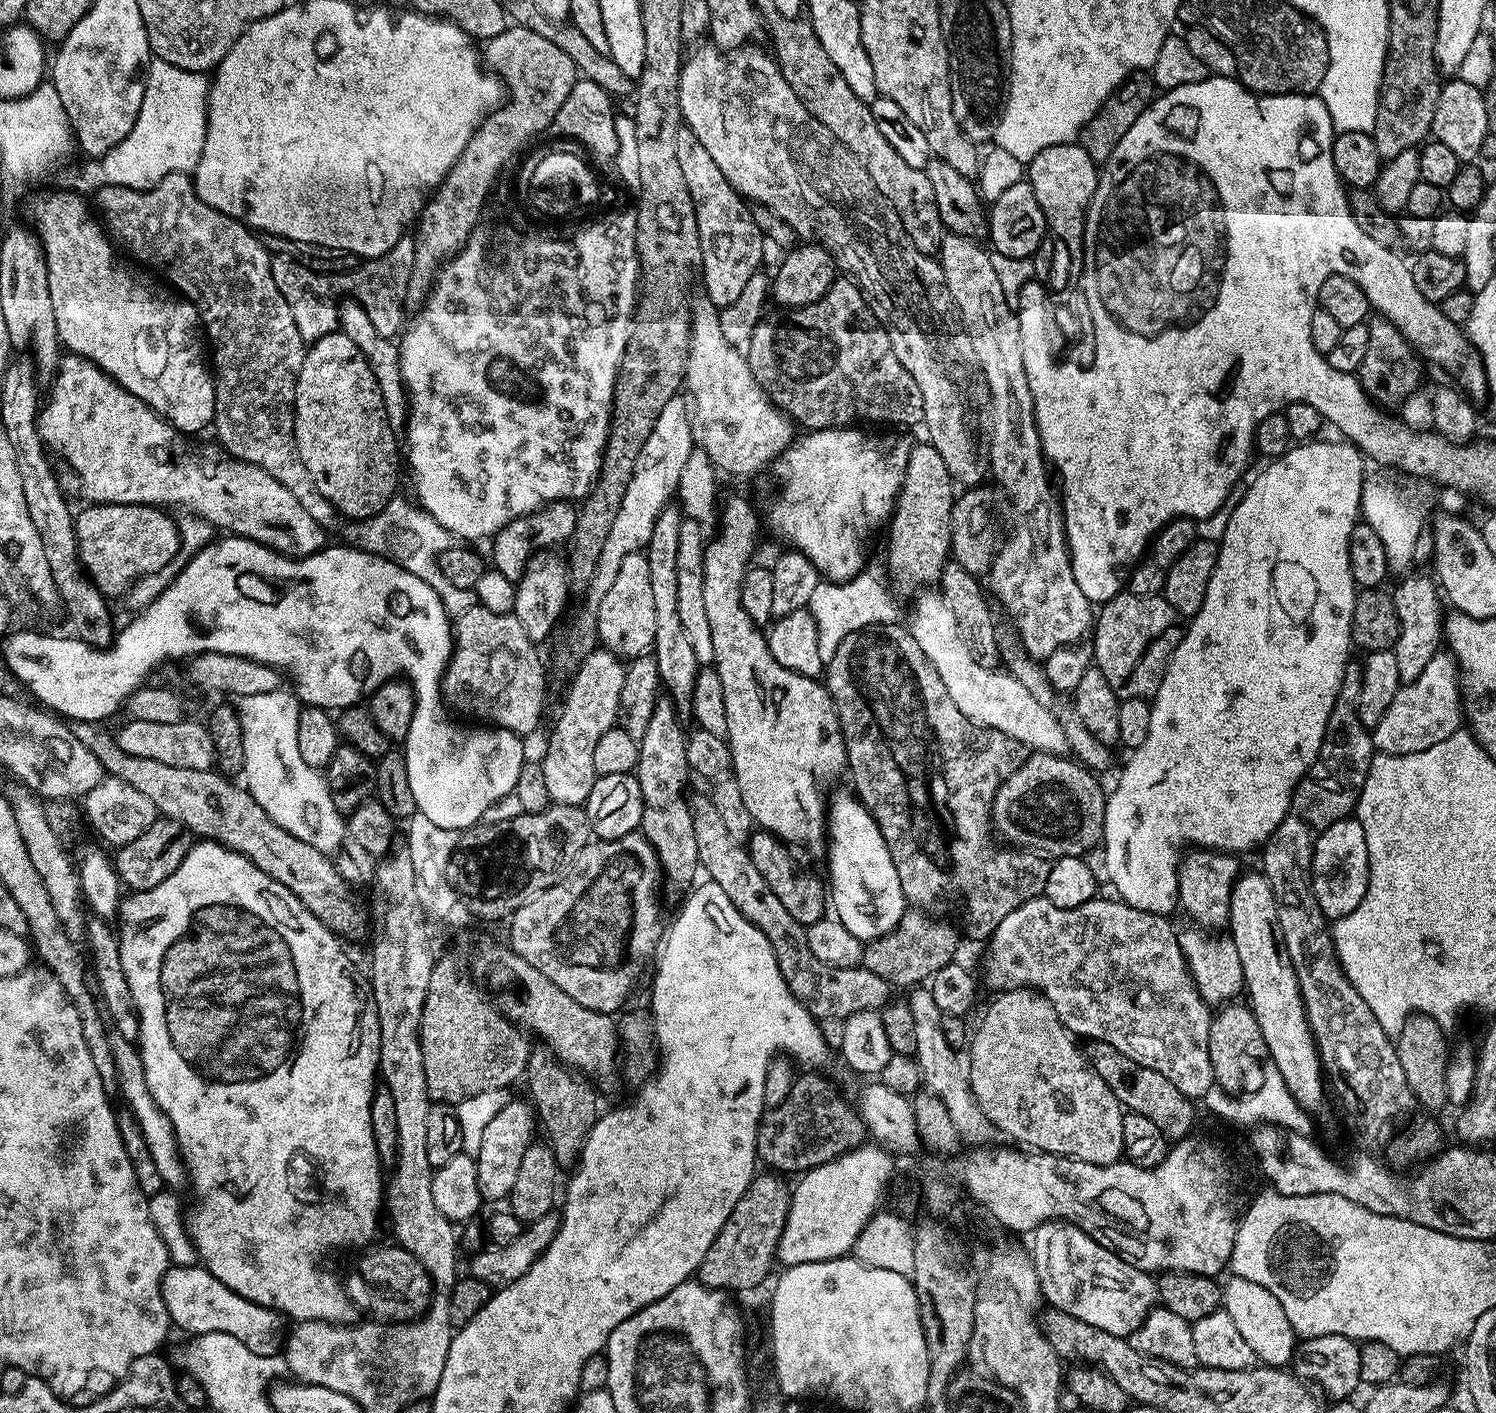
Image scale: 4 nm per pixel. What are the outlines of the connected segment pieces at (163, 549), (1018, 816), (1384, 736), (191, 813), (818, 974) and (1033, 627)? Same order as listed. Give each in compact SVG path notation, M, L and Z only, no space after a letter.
M92 504L84 507L88 508L77 511L74 516L80 564L105 598L123 597L143 576L167 569L167 564L175 558L180 548L180 532L175 522L164 513L167 511L159 507L151 504Z
M1032 752L1026 758L1026 762L1022 766L1018 766L1018 770L1014 770L1014 774L1010 774L1010 778L1006 778L1002 782L1002 786L996 792L996 797L992 799L993 829L995 829L1001 837L1004 835L1005 838L1008 839L1005 841L1008 842L1020 842L1016 840L1044 840L1045 850L1043 849L1043 851L1052 858L1059 858L1062 856L1084 856L1088 854L1088 851L1090 851L1095 844L1097 847L1097 845L1101 843L1104 835L1104 802L1106 799L1106 792L1105 789L1100 789L1100 784L1095 779L1099 780L1089 769L1085 768L1083 764L1077 762L1075 759L1069 758L1067 755L1055 756L1049 752Z
M1436 652L1414 682L1401 683L1398 694L1394 694L1394 702L1390 702L1386 714L1382 714L1382 722L1371 729L1373 749L1386 756L1418 754L1430 750L1430 746L1438 746L1438 742L1446 742L1446 738L1461 731L1465 719L1462 688L1458 683L1461 676L1451 652Z
M73 720L70 727L74 738L78 738L78 742L82 742L82 746L86 746L86 750L90 750L90 754L94 754L94 758L98 758L101 769L107 775L130 782L130 786L134 786L136 790L146 794L146 798L150 798L150 802L154 802L157 813L161 817L182 822L188 827L188 831L197 837L215 840L217 844L225 844L233 852L242 854L247 860L254 862L254 866L258 866L258 870L262 870L262 874L270 874L270 878L274 878L274 882L282 882L282 886L286 886L286 890L290 890L290 894L294 894L302 902L302 906L306 906L306 910L310 910L310 914L314 914L314 918L318 918L337 936L347 938L347 936L354 935L363 926L364 916L360 913L355 898L352 897L353 889L343 880L336 869L333 857L329 853L314 850L314 846L310 846L306 842L294 838L294 834L282 830L282 826L278 826L278 822L271 820L266 814L266 810L262 810L262 806L258 806L258 802L254 802L247 787L235 788L228 781L231 779L227 775L216 770L181 770L178 766L166 766L166 762L154 762L154 758L134 758L134 754L126 754L118 746L116 737L111 731L108 733L104 726L91 720Z
M711 795L692 796L688 808L694 818L694 842L698 842L698 858L702 869L711 883L722 886L726 898L734 902L734 906L762 934L766 934L766 942L774 949L774 958L778 958L778 970L782 970L782 978L786 986L790 986L790 994L810 1010L810 1014L821 1022L836 1020L843 1022L850 1014L859 1012L880 1012L889 1003L890 985L878 974L866 970L862 966L854 968L831 968L822 958L814 958L810 946L806 942L805 925L799 924L791 916L790 910L782 906L778 894L770 890L766 878L758 874L758 866L754 866L752 855L741 841L730 834L722 817L714 806Z
M948 234L940 241L938 259L940 268L944 271L948 293L952 296L952 303L970 338L970 346L974 346L974 354L978 354L980 368L986 374L986 382L990 386L992 395L992 441L988 455L990 476L1000 483L1001 490L1008 495L1008 500L1012 503L1012 533L1005 540L1003 537L992 563L990 592L1000 599L1005 614L1012 619L1011 627L1018 637L1020 647L1033 660L1043 662L1047 656L1054 654L1054 650L1062 650L1062 646L1081 643L1089 635L1094 624L1094 605L1086 598L1086 594L1082 594L1082 590L1078 590L1078 582L1074 582L1072 557L1068 551L1068 539L1064 529L1062 496L1054 483L1050 465L1044 459L1044 450L1036 425L1034 398L1030 390L1030 382L1026 382L1026 366L1022 366L1020 323L1014 308L1008 305L1010 296L1004 292L1002 283L994 272L989 253L985 250L983 252L980 247L981 245L975 240Z

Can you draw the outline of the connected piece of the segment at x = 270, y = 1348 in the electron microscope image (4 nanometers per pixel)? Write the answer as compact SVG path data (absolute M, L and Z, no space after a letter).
M203 1266L169 1267L167 1274L160 1279L160 1293L166 1302L166 1310L170 1314L173 1325L177 1329L180 1327L182 1331L188 1332L187 1334L192 1336L214 1334L215 1332L230 1334L234 1338L238 1338L238 1342L242 1342L242 1346L254 1350L254 1354L263 1356L277 1355L286 1343L286 1327L284 1328L286 1320L281 1313L276 1312L273 1308L258 1306L254 1302L242 1298L242 1294L234 1294L234 1290L230 1290L230 1286L218 1282L218 1278L214 1278L214 1274L210 1274Z

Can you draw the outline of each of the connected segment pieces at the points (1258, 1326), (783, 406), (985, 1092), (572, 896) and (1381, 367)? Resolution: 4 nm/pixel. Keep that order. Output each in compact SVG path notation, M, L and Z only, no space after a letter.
M1233 1275L1232 1281L1223 1285L1222 1308L1230 1314L1234 1326L1238 1326L1242 1338L1254 1350L1257 1361L1261 1365L1284 1368L1293 1359L1298 1347L1298 1337L1290 1326L1290 1318L1286 1318L1286 1310L1282 1310L1282 1302L1266 1290L1266 1286L1258 1286L1258 1282L1250 1282L1246 1278Z
M837 278L830 286L830 290L822 299L813 304L808 304L804 308L793 308L787 313L785 320L768 320L761 319L760 325L754 330L754 334L749 338L746 345L746 355L748 357L748 365L754 374L754 378L758 382L758 386L762 386L762 390L772 399L773 404L788 417L789 420L797 425L801 424L801 429L815 430L818 428L846 428L849 426L859 425L859 420L869 420L872 424L917 424L924 423L924 411L922 410L922 390L918 390L918 382L914 382L914 378L910 378L910 370L906 370L906 366L902 366L902 362L898 362L898 354L894 354L894 350L890 346L890 338L884 325L876 319L876 315L871 310L864 293L851 279Z
M1009 988L1008 991L999 993L997 1000L984 1012L980 1020L980 1029L973 1031L970 1036L970 1051L966 1056L966 1067L968 1069L968 1081L972 1083L972 1093L989 1122L996 1127L997 1133L1009 1136L1012 1141L1020 1146L1027 1146L1037 1152L1051 1152L1053 1154L1067 1154L1078 1160L1085 1160L1091 1164L1115 1164L1124 1156L1124 1139L1122 1138L1122 1126L1124 1125L1125 1109L1120 1100L1106 1086L1106 1082L1093 1070L1092 1065L1082 1048L1071 1032L1060 1023L1054 1006L1039 991L1031 988Z
M639 831L613 840L593 839L580 851L563 880L550 886L510 917L510 947L513 952L524 955L534 970L542 970L554 986L566 990L574 1002L586 1006L586 1010L619 1013L627 1005L624 1003L644 963L657 955L662 940L660 884L662 873L656 851Z
M1380 314L1375 318L1367 321L1368 329L1370 330L1370 342L1366 349L1366 358L1362 358L1362 366L1360 367L1358 377L1360 384L1365 390L1369 400L1375 402L1380 408L1384 410L1392 410L1390 408L1397 406L1404 406L1406 398L1417 392L1421 387L1420 384L1420 360L1415 348L1412 347L1403 331L1393 321L1389 320L1387 315Z

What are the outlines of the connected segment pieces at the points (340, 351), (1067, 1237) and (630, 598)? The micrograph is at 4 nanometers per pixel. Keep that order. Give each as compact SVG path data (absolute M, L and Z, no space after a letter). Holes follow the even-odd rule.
M339 330L326 333L322 338L311 341L305 351L304 361L295 384L295 402L293 404L293 432L299 458L306 466L307 474L315 488L329 501L341 515L348 514L352 520L365 519L371 511L378 511L387 505L397 493L398 444L388 424L388 406L384 402L377 379L364 361L362 350L346 338ZM367 468L366 474L357 478L358 471ZM372 477L379 478L376 486Z
M1049 1222L1039 1224L1030 1233L1032 1248L1030 1255L1036 1277L1040 1283L1040 1295L1048 1300L1057 1312L1065 1312L1082 1322L1090 1322L1090 1326L1098 1326L1098 1330L1106 1330L1106 1334L1127 1338L1148 1317L1148 1313L1157 1307L1157 1281L1151 1275L1118 1258L1106 1246L1098 1246L1094 1238L1090 1238L1078 1226L1067 1222Z
M643 551L631 552L622 558L614 586L606 590L596 611L596 635L605 649L620 658L642 656L651 649L654 642L654 597L650 590L650 566Z

